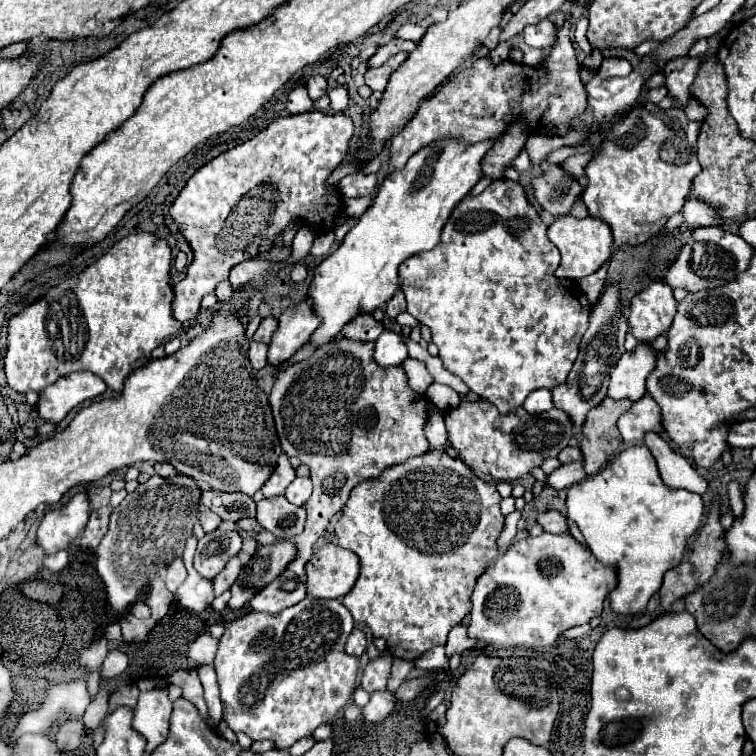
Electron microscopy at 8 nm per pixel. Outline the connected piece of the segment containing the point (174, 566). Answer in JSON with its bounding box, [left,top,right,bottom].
[165,560,187,592]

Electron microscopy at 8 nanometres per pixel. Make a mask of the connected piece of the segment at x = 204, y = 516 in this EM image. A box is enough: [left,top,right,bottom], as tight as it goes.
[199,508,221,532]

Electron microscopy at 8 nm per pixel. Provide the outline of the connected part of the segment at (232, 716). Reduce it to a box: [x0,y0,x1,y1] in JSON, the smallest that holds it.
[213,596,359,748]

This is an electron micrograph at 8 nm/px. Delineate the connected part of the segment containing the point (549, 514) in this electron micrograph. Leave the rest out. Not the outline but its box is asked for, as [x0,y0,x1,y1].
[537,510,569,534]

